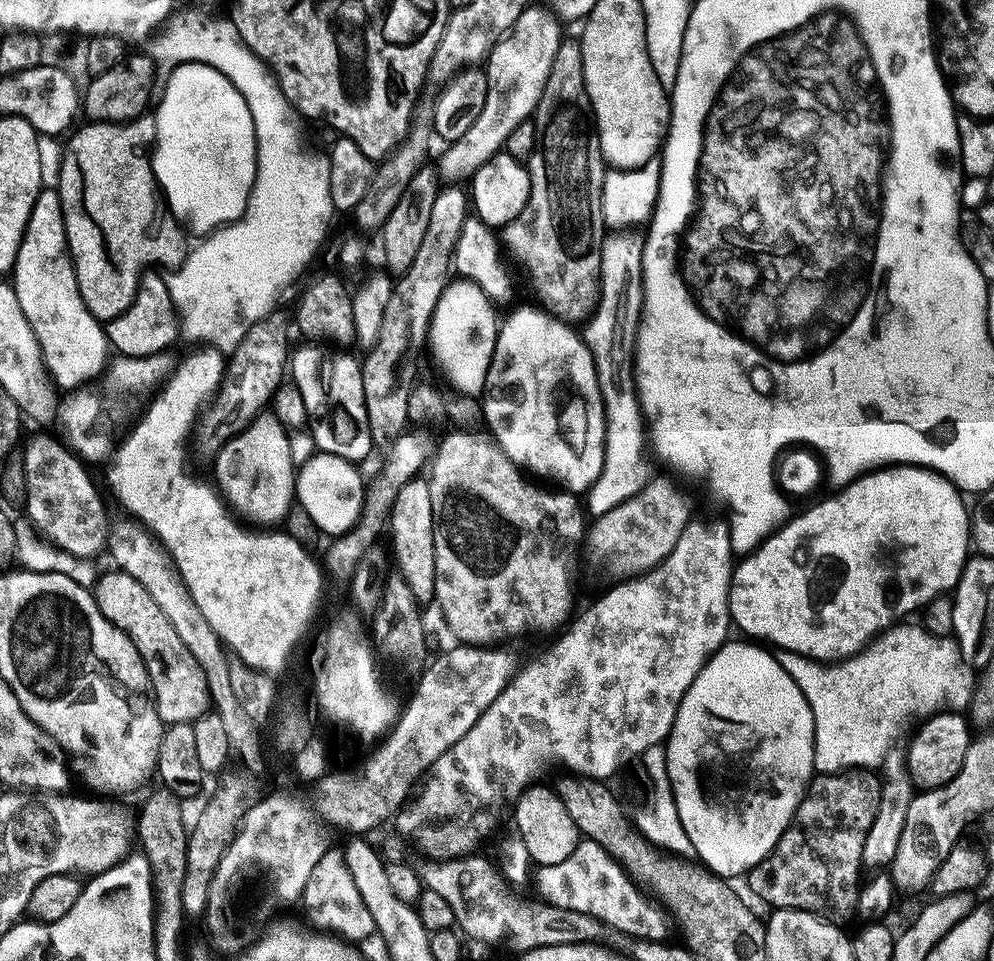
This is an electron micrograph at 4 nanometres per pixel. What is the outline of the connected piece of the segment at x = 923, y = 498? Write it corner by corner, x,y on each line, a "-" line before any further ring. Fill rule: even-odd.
885,466
879,470
865,472
851,484
841,487
837,496
828,496
821,504
805,510
801,516
793,515
791,519
780,525
756,547
744,560
732,569
732,580
728,584
728,614
733,625
736,624
745,632
745,637
756,642
777,644
777,649
796,652
807,656
809,660
819,662
841,662
855,656
861,649
868,647
881,633
903,621
911,612
919,613
921,609
938,596
955,589
960,581
964,563
970,559
970,508
964,505
965,497
959,488
933,472
931,468
919,466

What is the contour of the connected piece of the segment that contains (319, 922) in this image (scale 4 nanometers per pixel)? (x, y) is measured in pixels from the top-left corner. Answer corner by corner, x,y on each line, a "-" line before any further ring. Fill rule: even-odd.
338,850
324,852
318,866
314,866
310,882
306,882
302,908
308,911
308,920
314,927
325,928
325,933
335,934
348,942
363,942
377,931
366,902
362,902
362,894
358,894
358,886
354,886
344,855

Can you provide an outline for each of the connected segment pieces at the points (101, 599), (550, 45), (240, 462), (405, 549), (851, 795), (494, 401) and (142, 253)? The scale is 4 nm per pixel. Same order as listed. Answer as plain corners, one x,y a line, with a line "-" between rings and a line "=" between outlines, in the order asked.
111,571
102,573
94,587
98,610
102,610
104,617
118,626
118,630
125,632
130,642
134,642
148,672
148,683
160,721
166,726
195,722
210,708
208,683
202,666
198,666
194,654
186,650
186,642
178,638
178,630
174,630
174,626
170,626
170,618
162,614
162,606
158,606
158,602
146,594
146,586
130,578
130,574
=
529,6
523,8
518,22
514,22
511,30
492,47
486,57
486,106
482,106
482,114
478,114
474,126
470,126
462,138
451,141
445,147
448,149
441,154
438,172
445,181
454,182
462,179
462,176
471,178
491,156
503,149
514,126
535,113
546,86
546,78
550,78
550,70
554,66
554,54
558,54
558,46
562,43
560,26
562,20
550,7
=
263,410
235,436
228,437
219,445
215,483
223,499
241,517
246,516
258,523
255,525
279,525
284,515
294,506
298,468
290,458
288,433
275,411
=
412,479
398,490
391,510
390,532
391,528
392,552
396,555
395,569
402,574
406,586
410,586
410,594
414,594
417,602
431,601
436,595
436,571
434,570
434,534
432,533
432,511
430,510
430,486
427,479
=
872,770
817,775
804,793
804,801
798,806
796,817
792,819
780,841
772,847
771,854
762,858
762,862
755,864
746,874
749,890
773,909
808,911
831,922
843,922
842,920
857,915
862,887
862,848
866,846
866,834
870,834
870,826
874,826
874,818
878,814
882,787
882,780
876,775
=
543,307
540,308
516,308
512,312
512,317
505,324
503,321
499,325
496,334
496,345
494,346
494,358
490,362
490,370
486,374
486,382
484,383
482,420
483,423
488,423
486,425
487,431
492,439
495,440
496,445
514,461
517,468
527,470
533,477
541,476
541,478
536,478
544,482
551,482
553,485
573,494
584,494
591,488
595,480
600,477
604,469
604,403
598,386
594,358
590,354
590,350
584,345
581,333
577,329
575,332
572,329
575,327
571,323
558,320
555,316
545,311
=
145,114
123,122
88,122
85,125
85,128
77,127
67,137
68,144
63,145
63,155
58,160
58,191
68,255
72,257
82,302
86,302
86,310
90,310
95,320
107,322
118,318
118,314
122,314
134,302
140,278
145,272
157,266
166,268
164,270
175,270
184,263
186,232
180,221
168,211
152,169
150,153
156,142
155,115

